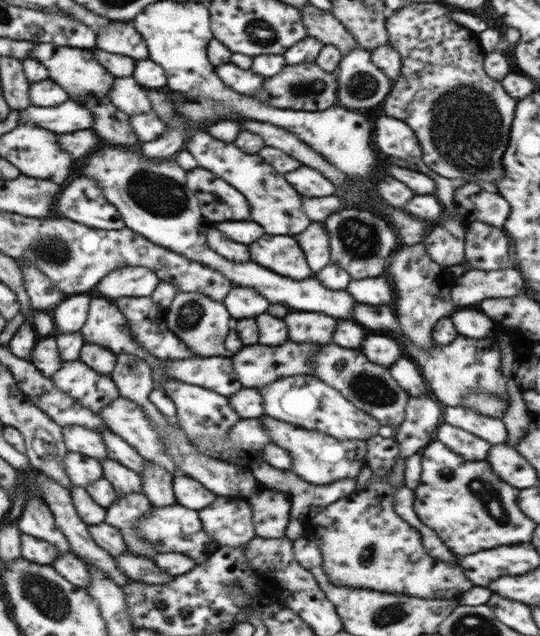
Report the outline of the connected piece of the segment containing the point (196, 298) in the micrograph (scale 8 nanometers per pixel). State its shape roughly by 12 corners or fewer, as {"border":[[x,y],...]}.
{"border":[[179,290],[167,327],[197,357],[230,357],[223,302]]}

